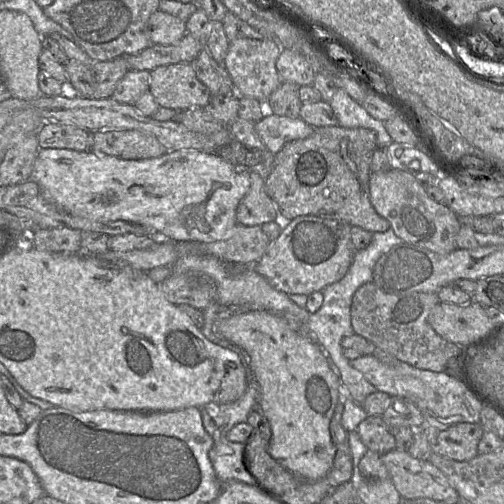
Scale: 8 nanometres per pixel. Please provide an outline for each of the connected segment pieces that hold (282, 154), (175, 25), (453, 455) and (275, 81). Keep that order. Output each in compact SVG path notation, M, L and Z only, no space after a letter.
M325 126L304 139L286 143L274 155L265 191L287 220L313 215L336 219L370 232L385 232L389 222L373 208L369 196L371 160L377 134L367 128Z
M158 9L148 19L147 32L152 44L171 45L186 34L186 24L180 18Z
M458 423L435 435L435 451L454 461L469 461L478 455L478 444L483 435L480 423Z
M238 38L229 42L223 65L233 82L235 92L239 96L265 102L279 87L282 81L276 70L276 61L281 49L274 40L268 38L262 40Z

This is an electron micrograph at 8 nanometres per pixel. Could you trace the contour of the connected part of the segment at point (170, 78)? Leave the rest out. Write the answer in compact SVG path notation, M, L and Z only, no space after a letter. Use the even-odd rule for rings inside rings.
M191 62L169 64L151 70L148 91L160 107L176 111L203 108L211 98L209 89L199 81Z

